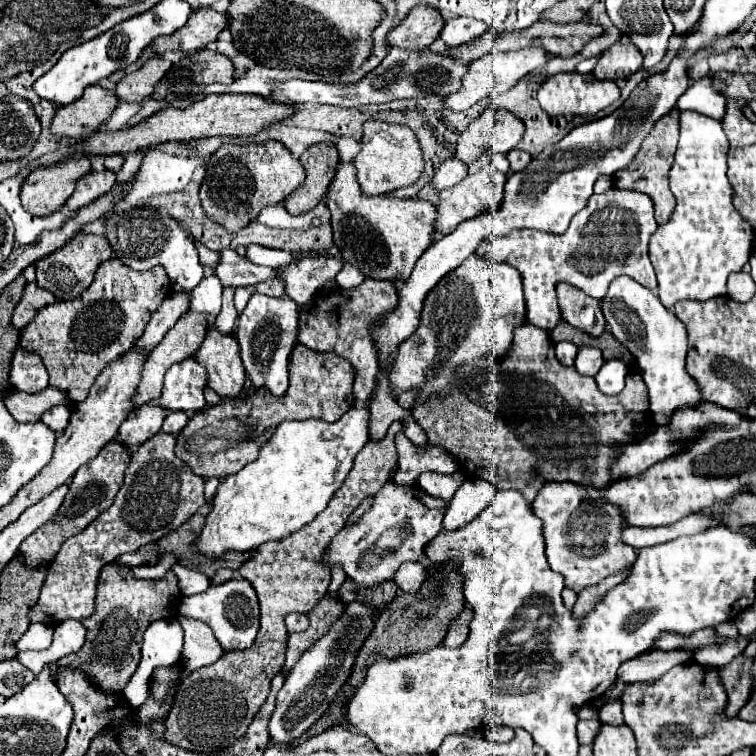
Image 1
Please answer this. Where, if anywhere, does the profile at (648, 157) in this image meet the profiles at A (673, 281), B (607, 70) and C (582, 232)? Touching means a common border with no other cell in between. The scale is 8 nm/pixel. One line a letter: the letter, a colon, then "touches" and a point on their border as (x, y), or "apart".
A: touches (670, 170)
B: apart
C: touches (642, 193)

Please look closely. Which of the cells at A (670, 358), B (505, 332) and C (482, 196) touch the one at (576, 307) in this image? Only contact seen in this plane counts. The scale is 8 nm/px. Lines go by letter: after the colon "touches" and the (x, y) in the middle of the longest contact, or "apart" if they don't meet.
A: touches (603, 315)
B: apart
C: apart

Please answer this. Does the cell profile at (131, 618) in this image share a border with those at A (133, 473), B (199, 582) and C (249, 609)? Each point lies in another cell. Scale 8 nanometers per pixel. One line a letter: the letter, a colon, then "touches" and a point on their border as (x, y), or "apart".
A: touches (95, 592)
B: touches (177, 582)
C: touches (177, 604)

